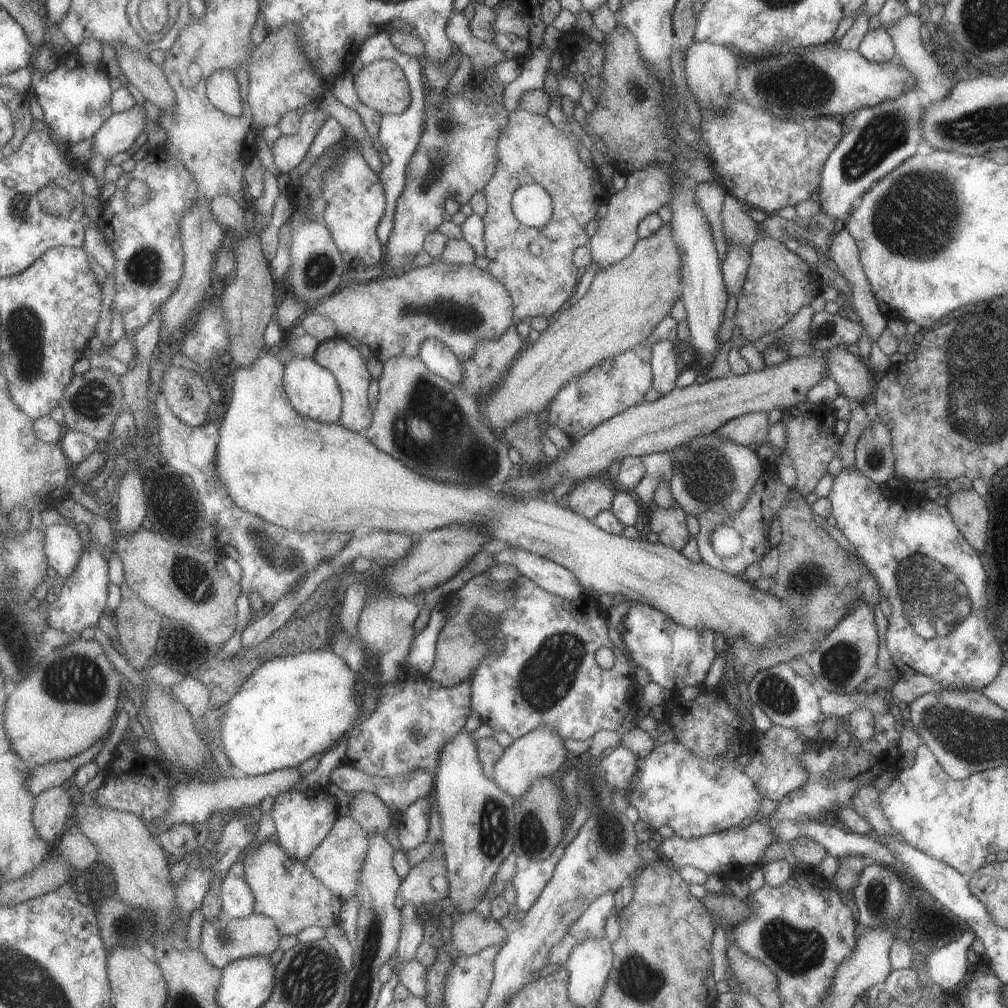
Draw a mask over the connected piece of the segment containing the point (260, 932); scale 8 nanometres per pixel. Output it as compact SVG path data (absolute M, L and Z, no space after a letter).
M222 908L217 918L203 922L199 949L204 952L211 964L224 969L239 959L255 955L271 956L281 944L281 935L278 925L270 916L254 911L251 916L235 918Z

